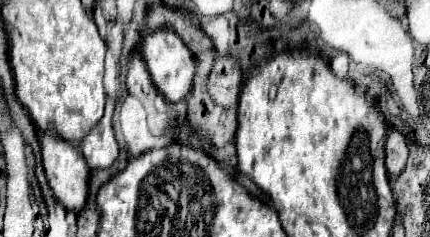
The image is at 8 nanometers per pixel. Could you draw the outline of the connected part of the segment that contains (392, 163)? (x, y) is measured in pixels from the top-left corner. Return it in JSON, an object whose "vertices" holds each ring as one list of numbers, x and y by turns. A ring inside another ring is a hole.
{"vertices":[[392,131,388,135,388,143,386,143,386,169,390,177,398,177,406,165,408,159,408,145,406,145,406,137,400,131]]}

